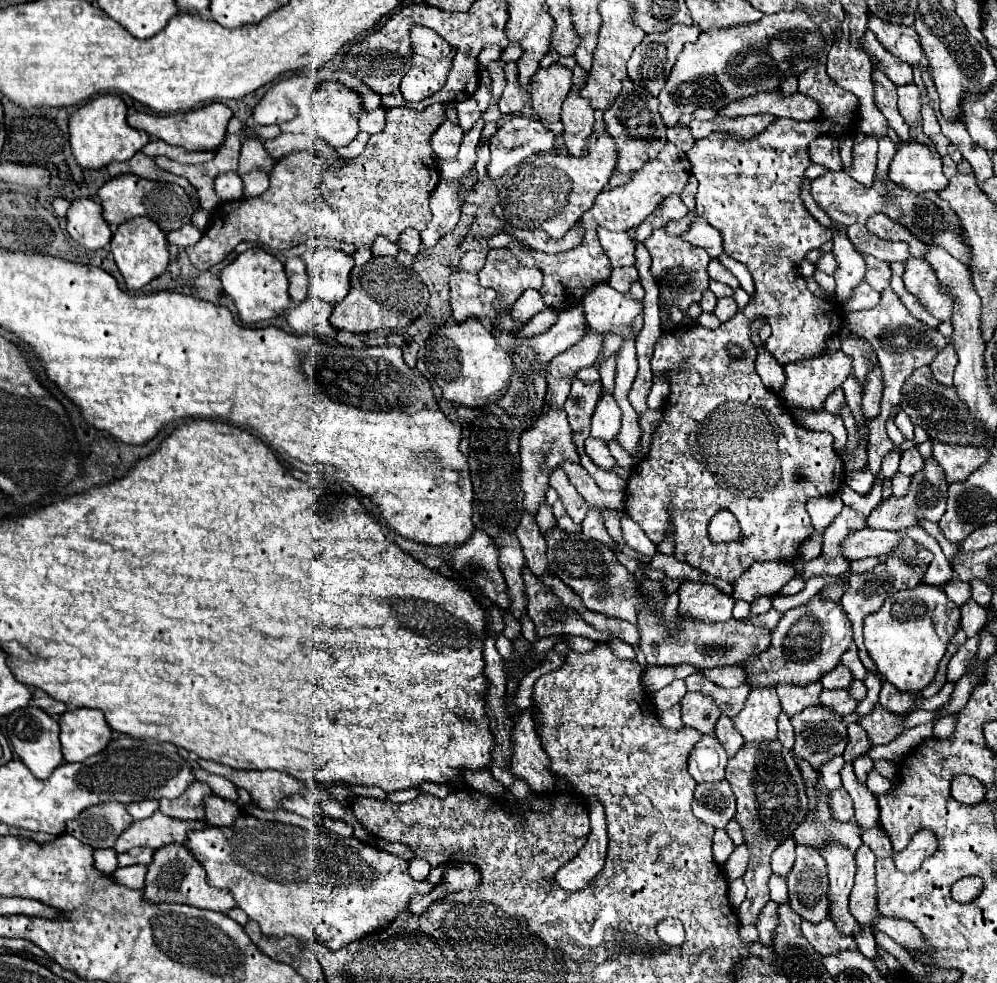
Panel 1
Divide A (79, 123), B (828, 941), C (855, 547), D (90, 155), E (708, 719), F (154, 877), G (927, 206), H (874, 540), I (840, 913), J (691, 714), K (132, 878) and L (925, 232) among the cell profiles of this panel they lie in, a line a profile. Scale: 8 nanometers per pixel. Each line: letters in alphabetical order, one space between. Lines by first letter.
A D
B
C H
E J
F
G L
I
K

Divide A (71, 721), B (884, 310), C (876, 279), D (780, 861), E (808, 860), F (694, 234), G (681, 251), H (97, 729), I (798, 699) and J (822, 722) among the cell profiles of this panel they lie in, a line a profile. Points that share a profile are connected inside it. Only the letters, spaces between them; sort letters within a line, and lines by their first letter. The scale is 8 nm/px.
A H
B
C
D
E
F
G
I
J

